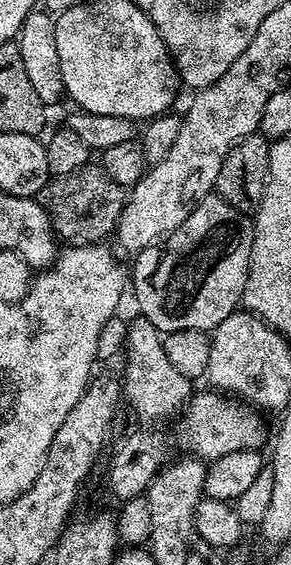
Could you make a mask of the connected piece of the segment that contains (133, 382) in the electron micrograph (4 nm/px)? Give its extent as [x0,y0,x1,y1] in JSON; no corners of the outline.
[123,316,195,418]

